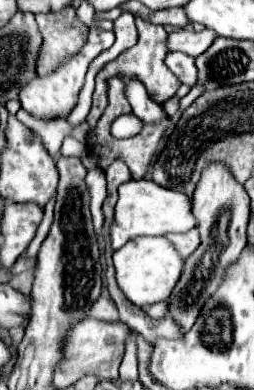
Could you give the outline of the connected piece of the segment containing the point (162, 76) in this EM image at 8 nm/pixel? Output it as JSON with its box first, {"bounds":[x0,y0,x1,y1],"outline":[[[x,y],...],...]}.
{"bounds":[87,19,179,129],"outline":[[[135,19],[135,25],[137,25],[137,31],[139,31],[139,41],[135,43],[135,47],[124,51],[117,57],[117,59],[106,64],[95,78],[95,89],[92,96],[92,106],[87,115],[87,121],[91,125],[91,129],[97,125],[97,119],[101,117],[101,111],[105,109],[105,103],[107,103],[107,81],[113,76],[129,75],[129,77],[135,77],[139,79],[149,93],[155,95],[157,103],[165,103],[169,97],[173,97],[179,89],[179,79],[171,73],[171,69],[165,65],[165,55],[167,55],[167,31],[163,25],[153,25],[149,21],[143,21],[143,19]]]}

